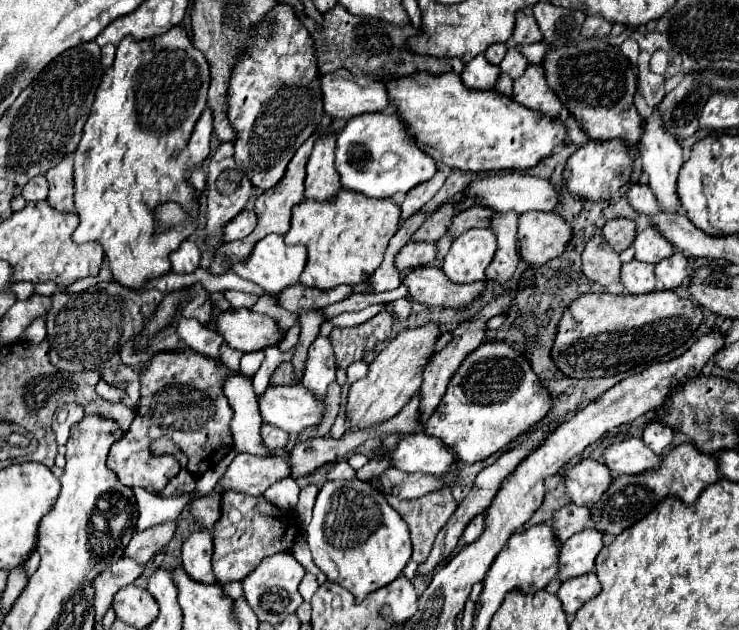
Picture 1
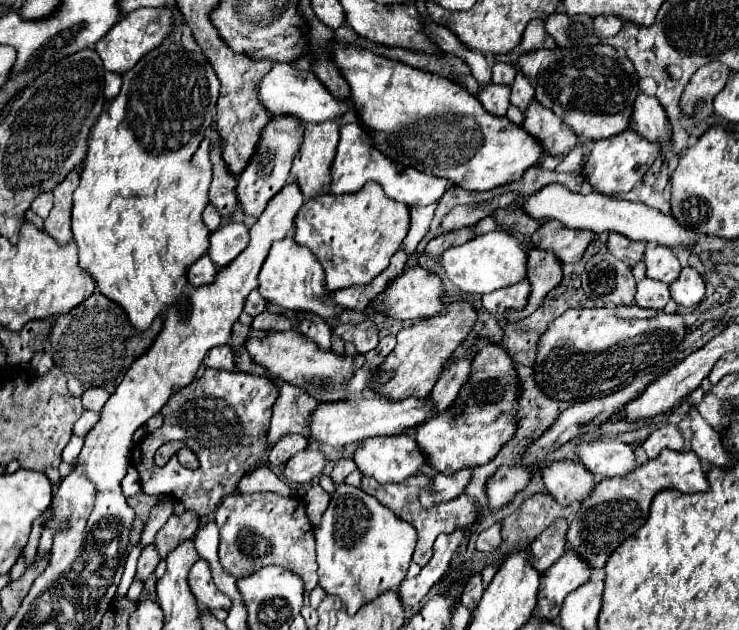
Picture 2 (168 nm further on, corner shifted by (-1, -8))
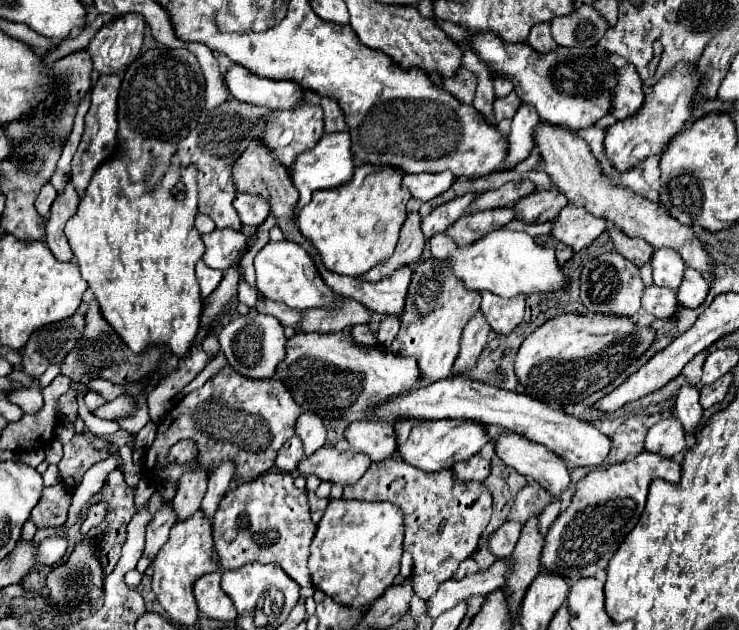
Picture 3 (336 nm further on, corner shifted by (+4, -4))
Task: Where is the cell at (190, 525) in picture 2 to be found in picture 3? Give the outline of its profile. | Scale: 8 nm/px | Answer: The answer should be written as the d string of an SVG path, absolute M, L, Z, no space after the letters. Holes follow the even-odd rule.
M192 471L192 473L182 475L178 491L174 499L170 501L176 521L186 521L196 511L200 511L200 503L204 499L206 485L208 485L208 475L204 471Z

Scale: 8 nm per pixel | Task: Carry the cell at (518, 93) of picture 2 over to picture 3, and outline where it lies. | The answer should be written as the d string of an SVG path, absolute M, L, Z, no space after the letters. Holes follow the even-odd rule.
M522 101L514 119L512 119L512 131L508 135L508 143L510 143L508 159L506 159L508 165L520 163L522 159L526 159L530 155L530 151L534 147L532 133L538 123L540 123L540 117L538 117L536 109Z

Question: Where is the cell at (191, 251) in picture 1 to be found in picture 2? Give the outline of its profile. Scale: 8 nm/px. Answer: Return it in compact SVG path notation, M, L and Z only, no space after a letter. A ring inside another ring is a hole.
M203 255L195 265L189 267L189 285L195 289L209 285L215 281L215 275L217 275L217 267L207 255Z

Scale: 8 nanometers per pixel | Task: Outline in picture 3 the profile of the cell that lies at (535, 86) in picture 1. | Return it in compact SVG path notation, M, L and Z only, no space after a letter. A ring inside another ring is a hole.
M540 123L534 131L534 145L538 147L538 151L542 155L544 171L550 175L550 179L556 183L560 193L564 193L572 205L580 205L580 207L588 209L588 213L612 221L616 227L620 227L630 237L642 237L654 249L670 247L670 249L678 251L680 257L684 259L684 263L692 269L698 269L700 273L712 271L710 257L704 251L702 243L692 233L692 229L678 223L668 213L658 215L658 205L654 201L648 201L648 199L632 193L630 189L610 185L610 181L606 177L602 177L600 167L596 165L596 159L590 155L586 141L580 139L576 133L560 127L560 125Z

